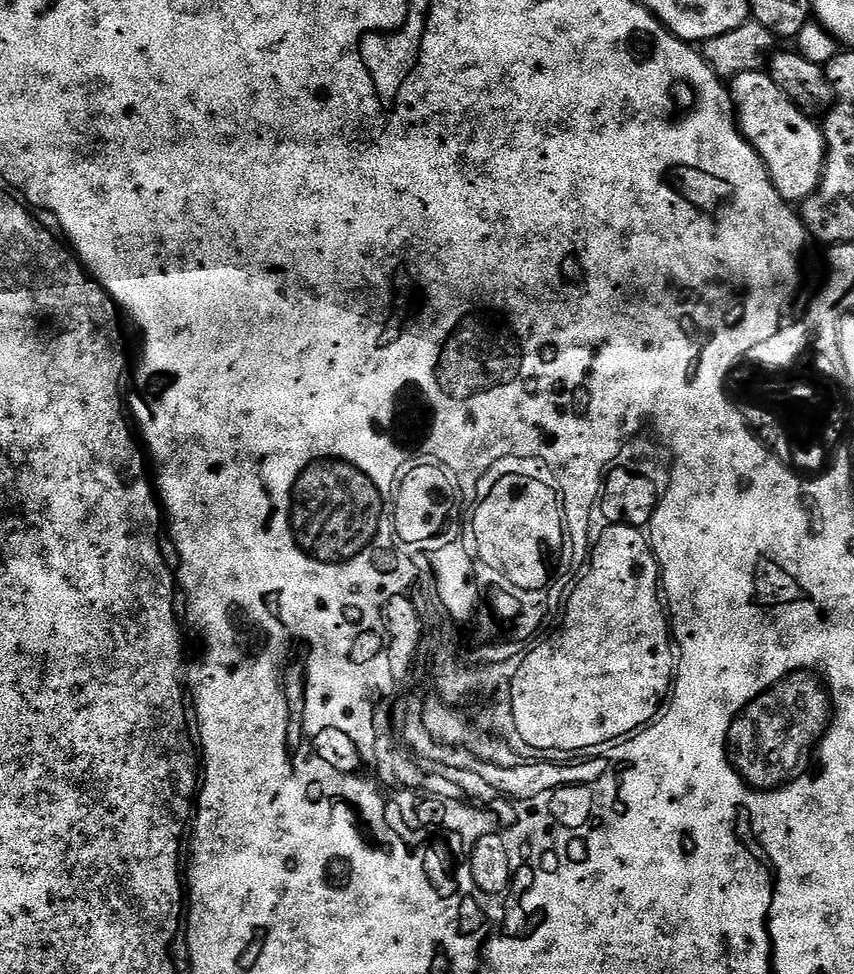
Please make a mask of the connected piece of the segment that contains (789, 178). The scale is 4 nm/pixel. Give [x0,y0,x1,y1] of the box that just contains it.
[730,71,826,202]

